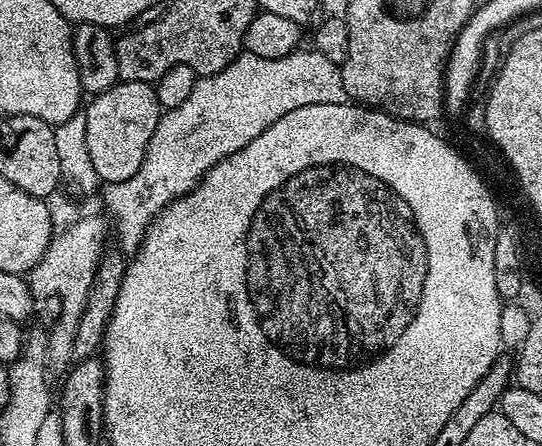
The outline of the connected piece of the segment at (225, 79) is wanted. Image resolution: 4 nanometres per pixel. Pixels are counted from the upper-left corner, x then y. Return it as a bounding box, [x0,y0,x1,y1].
[105,50,349,257]

